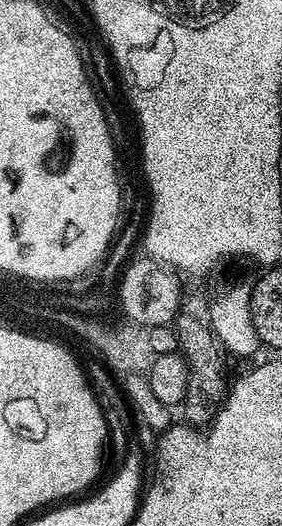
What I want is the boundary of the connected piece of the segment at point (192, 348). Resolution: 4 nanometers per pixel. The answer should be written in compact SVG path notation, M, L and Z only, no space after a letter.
M180 313L175 316L173 326L179 342L178 354L182 355L187 363L187 395L183 398L181 412L183 411L184 417L187 418L184 420L190 426L202 428L215 418L229 390L227 367L223 364L225 352L215 338L215 332L197 316Z

